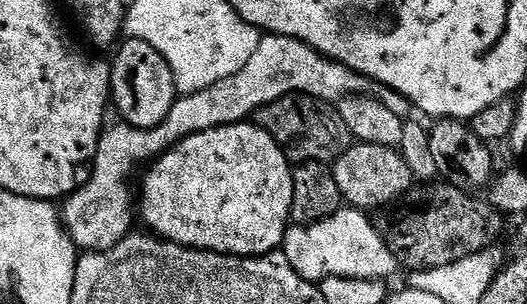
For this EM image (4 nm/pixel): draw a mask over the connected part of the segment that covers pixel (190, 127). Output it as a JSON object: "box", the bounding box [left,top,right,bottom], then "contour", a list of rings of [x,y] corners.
{"box":[59,34,415,253],"contour":[[[272,34],[262,35],[255,54],[251,54],[247,66],[243,66],[243,70],[239,70],[239,74],[231,74],[231,78],[223,78],[223,82],[215,82],[215,86],[207,86],[207,90],[178,95],[177,101],[171,106],[171,114],[167,114],[167,118],[163,118],[163,122],[159,126],[154,128],[133,128],[130,124],[117,122],[114,128],[112,126],[106,127],[99,138],[97,153],[93,155],[91,161],[93,173],[90,174],[89,181],[86,184],[84,181],[80,186],[74,188],[68,196],[64,197],[63,205],[65,204],[65,209],[62,207],[59,215],[63,221],[65,231],[68,232],[69,237],[82,253],[111,250],[111,246],[123,242],[123,238],[134,231],[135,180],[133,184],[133,171],[136,170],[137,164],[148,165],[156,160],[158,156],[162,156],[168,148],[175,147],[180,140],[196,132],[248,121],[263,106],[267,106],[284,96],[294,94],[314,96],[317,100],[328,100],[330,102],[340,102],[346,96],[374,96],[376,100],[387,106],[387,110],[394,111],[402,118],[412,117],[415,112],[413,103],[403,94],[399,94],[390,88],[384,88],[381,84],[370,81],[365,76],[353,72],[339,62],[326,60],[312,46],[303,43],[302,40]]]}

